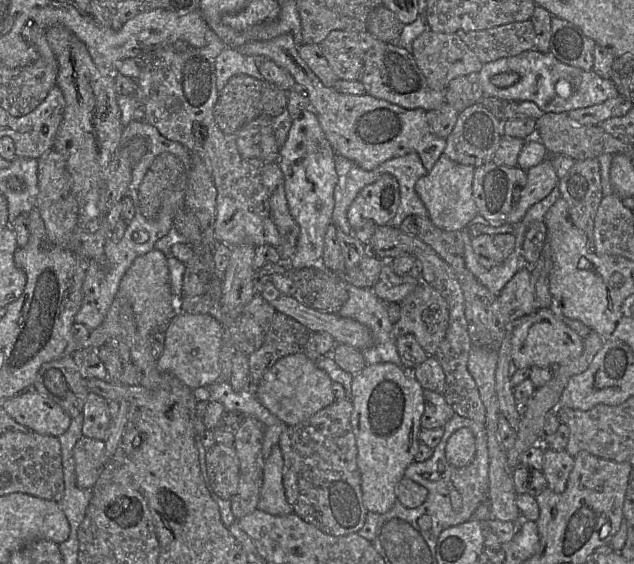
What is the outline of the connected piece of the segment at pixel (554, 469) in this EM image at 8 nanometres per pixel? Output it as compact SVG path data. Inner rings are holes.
M544 448L543 469L548 488L560 494L564 492L570 472L574 467L574 457L567 450Z

